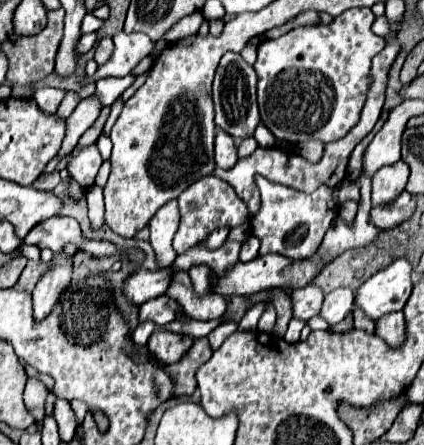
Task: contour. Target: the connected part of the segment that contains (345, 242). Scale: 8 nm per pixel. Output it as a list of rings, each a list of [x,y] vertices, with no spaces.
[[[363,172],[359,179],[361,199],[359,201],[359,211],[351,223],[347,223],[343,217],[337,217],[333,221],[333,227],[329,227],[323,247],[329,253],[329,259],[335,255],[353,249],[353,247],[363,247],[369,245],[377,235],[381,235],[379,227],[373,227],[369,221],[369,211],[371,211],[371,178]]]

